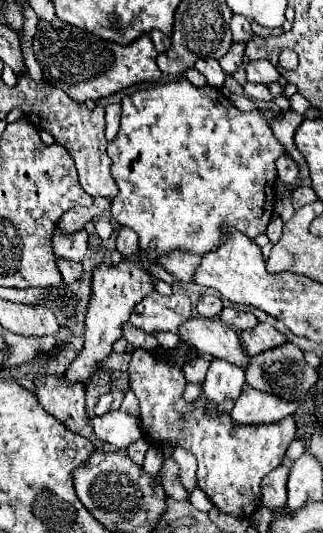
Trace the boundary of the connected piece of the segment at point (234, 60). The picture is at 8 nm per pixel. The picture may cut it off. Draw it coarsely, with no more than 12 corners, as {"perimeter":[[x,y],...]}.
{"perimeter":[[233,43],[219,61],[225,73],[241,67],[245,43]]}

